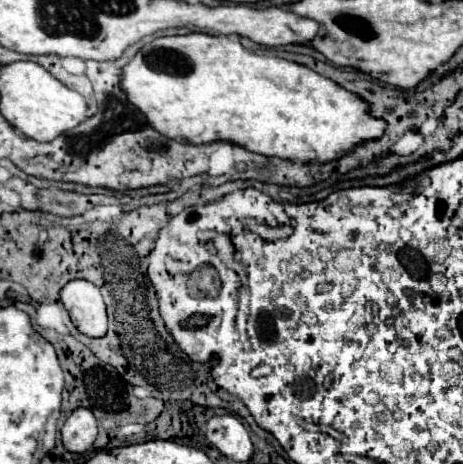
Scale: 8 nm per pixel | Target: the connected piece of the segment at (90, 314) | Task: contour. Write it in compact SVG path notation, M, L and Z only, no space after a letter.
M86 279L68 281L60 291L60 299L80 333L88 337L102 337L106 333L106 305L94 283Z

